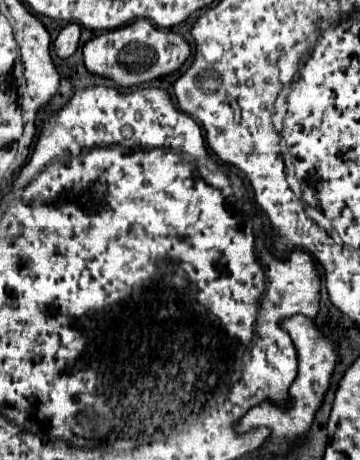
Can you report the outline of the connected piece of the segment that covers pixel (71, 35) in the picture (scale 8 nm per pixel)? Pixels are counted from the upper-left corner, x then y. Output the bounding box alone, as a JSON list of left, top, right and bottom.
[55,24,81,58]

